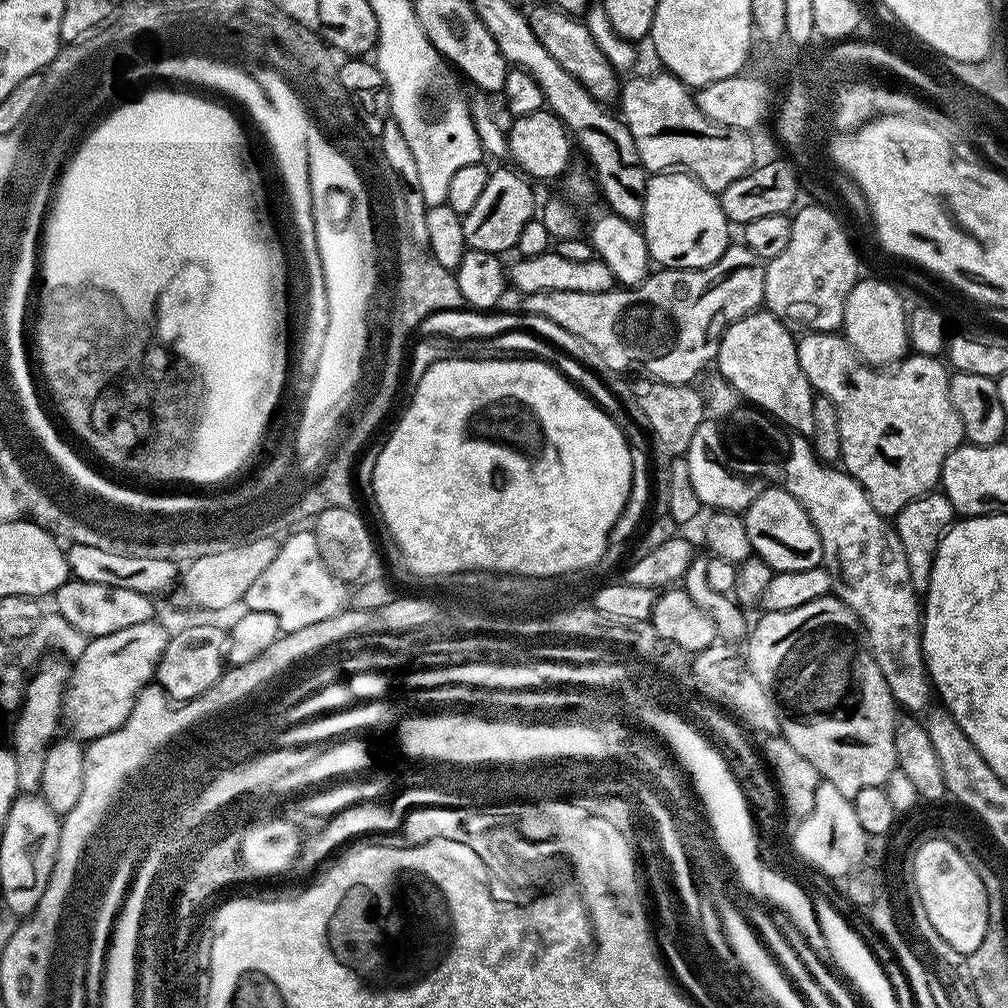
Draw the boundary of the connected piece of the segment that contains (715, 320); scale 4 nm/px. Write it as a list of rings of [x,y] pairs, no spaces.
[[[733,243],[714,262],[705,268],[664,268],[663,270],[653,271],[643,282],[637,284],[635,288],[625,288],[623,286],[613,287],[611,292],[599,292],[598,294],[582,294],[578,290],[554,290],[553,292],[530,292],[523,297],[523,311],[529,316],[544,316],[551,324],[566,330],[569,337],[581,340],[584,344],[589,344],[594,351],[600,355],[600,360],[612,372],[636,372],[632,374],[643,374],[653,380],[661,380],[667,384],[692,384],[695,376],[703,370],[704,364],[711,365],[716,358],[716,351],[720,345],[720,339],[726,329],[731,326],[738,318],[749,316],[757,311],[764,303],[764,270],[765,265],[759,256],[756,256],[749,248],[745,248],[743,243]]]

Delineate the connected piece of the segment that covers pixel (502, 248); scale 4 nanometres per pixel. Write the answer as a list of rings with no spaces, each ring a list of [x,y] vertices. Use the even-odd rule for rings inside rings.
[[[500,168],[491,173],[488,177],[488,181],[486,182],[486,187],[482,190],[482,195],[478,197],[478,202],[475,204],[473,208],[471,208],[470,211],[468,211],[464,216],[464,221],[462,222],[462,234],[464,235],[464,243],[467,245],[467,247],[471,250],[482,250],[483,252],[495,252],[497,254],[505,254],[504,252],[512,252],[513,249],[515,249],[516,243],[518,242],[518,234],[522,232],[522,226],[526,226],[526,222],[530,222],[534,219],[534,213],[532,212],[536,208],[536,200],[534,197],[532,197],[532,188],[533,185],[529,183],[527,179],[519,171],[511,170],[512,172],[507,172],[506,169]]]

